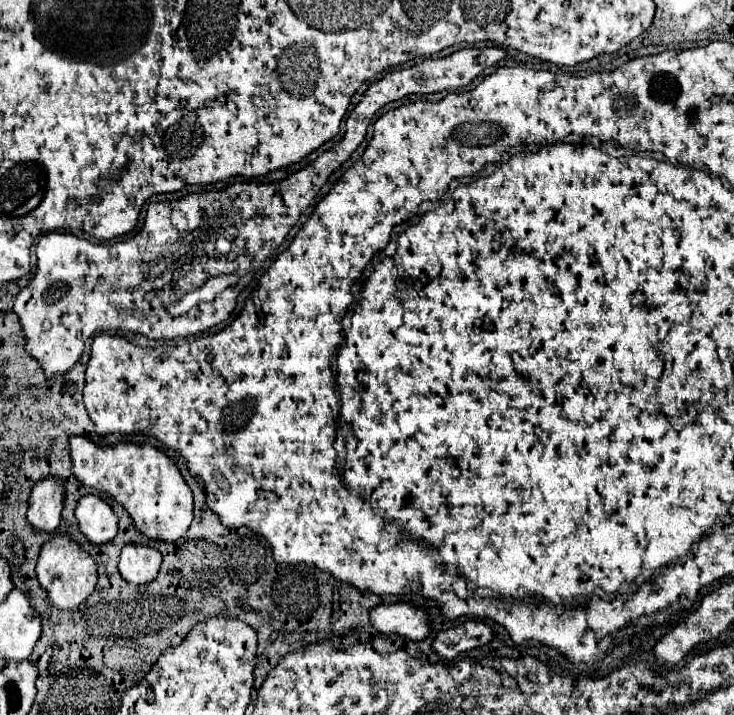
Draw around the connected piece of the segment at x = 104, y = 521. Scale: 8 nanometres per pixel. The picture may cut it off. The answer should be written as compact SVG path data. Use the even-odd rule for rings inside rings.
M84 495L76 507L80 531L94 543L108 543L118 531L118 517L114 509L96 495Z

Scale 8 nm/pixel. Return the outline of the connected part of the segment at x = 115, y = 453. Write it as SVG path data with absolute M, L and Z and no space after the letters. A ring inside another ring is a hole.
M88 435L70 437L72 469L78 481L112 495L134 519L138 531L150 539L176 541L192 523L194 505L192 491L180 475L178 465L150 443L118 441L114 445L98 445Z

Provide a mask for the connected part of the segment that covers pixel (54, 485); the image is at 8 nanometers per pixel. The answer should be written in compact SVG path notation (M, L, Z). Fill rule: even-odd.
M46 477L34 485L28 507L28 521L34 529L46 533L56 531L62 519L64 493L64 485L58 481L58 477Z

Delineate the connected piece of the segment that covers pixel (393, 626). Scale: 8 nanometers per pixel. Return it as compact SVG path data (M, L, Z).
M410 603L378 605L370 611L370 621L376 631L382 631L386 635L396 633L410 641L420 641L432 633L428 611Z

